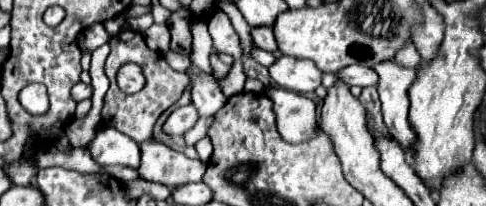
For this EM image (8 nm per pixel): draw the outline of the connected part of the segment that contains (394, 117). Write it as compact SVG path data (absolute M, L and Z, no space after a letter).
M385 60L373 66L379 74L377 92L383 106L383 118L389 134L403 144L403 148L411 146L411 126L407 126L409 114L409 98L407 90L415 80L415 70L397 64L395 60Z

